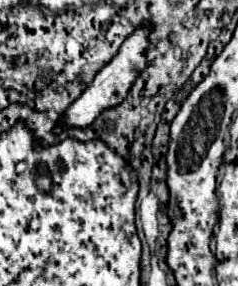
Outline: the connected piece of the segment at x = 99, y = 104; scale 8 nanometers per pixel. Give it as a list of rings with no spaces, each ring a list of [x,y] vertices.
[[[141,26],[139,30],[135,30],[135,32],[123,42],[119,54],[117,54],[101,72],[97,72],[93,84],[67,108],[67,112],[65,112],[63,120],[61,120],[61,124],[55,128],[55,132],[61,132],[61,130],[67,128],[67,126],[87,128],[105,108],[113,108],[113,106],[117,106],[117,104],[121,104],[121,102],[125,100],[125,96],[127,96],[127,92],[131,90],[131,86],[133,86],[137,74],[147,66],[145,50],[147,50],[147,46],[149,46],[149,40],[147,40],[149,32],[151,32],[149,26]]]

